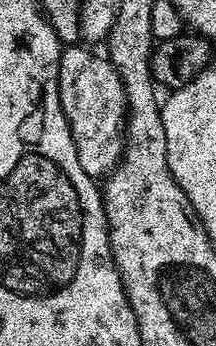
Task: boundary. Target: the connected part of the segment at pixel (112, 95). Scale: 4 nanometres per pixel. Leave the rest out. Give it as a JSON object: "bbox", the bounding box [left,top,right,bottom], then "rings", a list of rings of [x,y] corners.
{"bbox":[59,45,127,181],"rings":[[[69,45],[59,61],[59,101],[79,153],[79,165],[94,181],[108,176],[121,160],[127,142],[127,100],[121,75],[104,54],[92,55],[85,45]]]}

